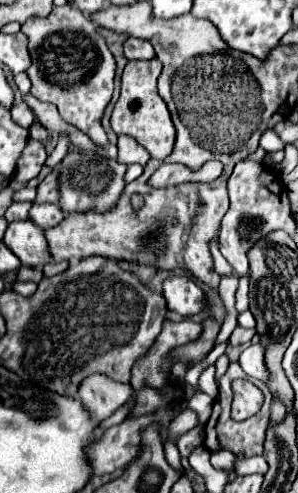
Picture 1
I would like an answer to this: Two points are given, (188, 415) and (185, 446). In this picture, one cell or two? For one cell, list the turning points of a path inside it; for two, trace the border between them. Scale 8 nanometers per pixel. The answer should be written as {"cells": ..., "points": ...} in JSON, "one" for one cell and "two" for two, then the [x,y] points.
{"cells":"two","points":[[175,439],[179,435],[185,434],[186,432],[189,432],[192,428],[198,426]]}

